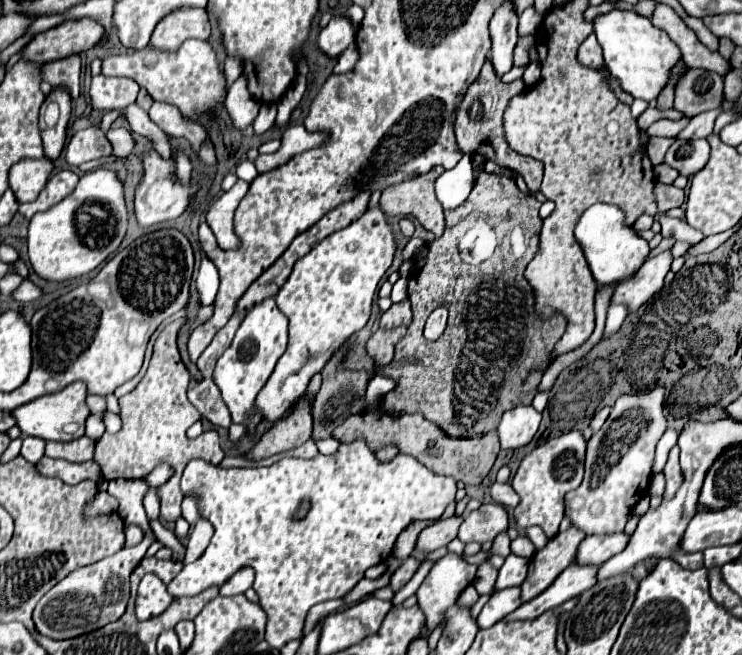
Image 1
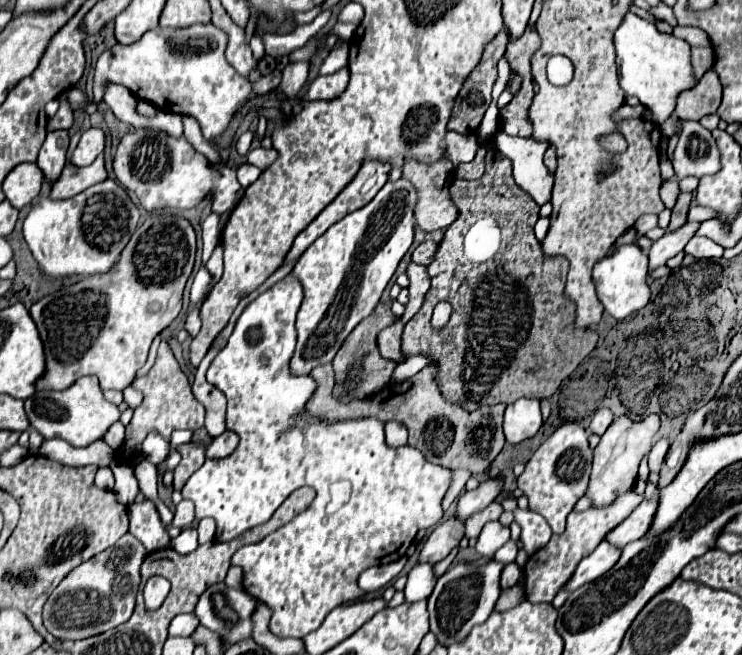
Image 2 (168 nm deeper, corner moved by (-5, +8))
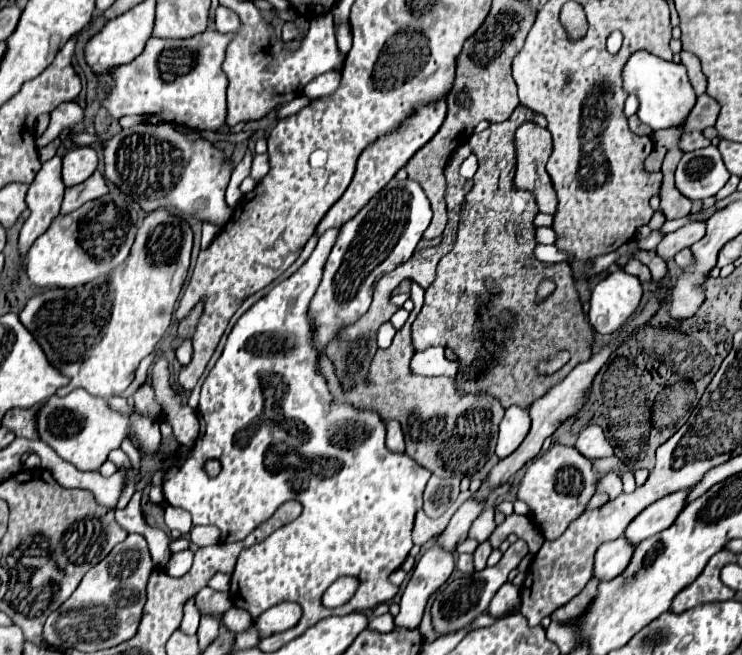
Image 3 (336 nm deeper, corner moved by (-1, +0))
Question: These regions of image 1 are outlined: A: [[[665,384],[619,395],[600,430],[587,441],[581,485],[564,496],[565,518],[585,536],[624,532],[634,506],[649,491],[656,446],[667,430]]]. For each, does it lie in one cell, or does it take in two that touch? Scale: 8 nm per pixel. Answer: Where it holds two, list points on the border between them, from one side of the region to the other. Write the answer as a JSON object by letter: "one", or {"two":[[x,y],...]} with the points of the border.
{"A":"one"}

